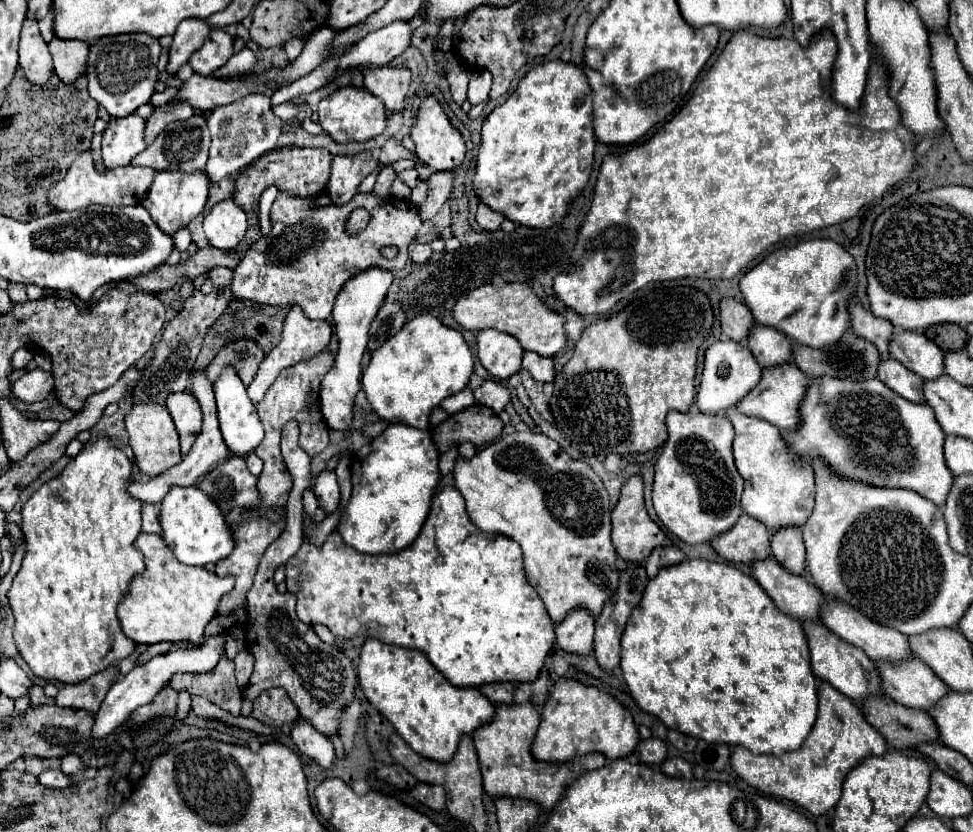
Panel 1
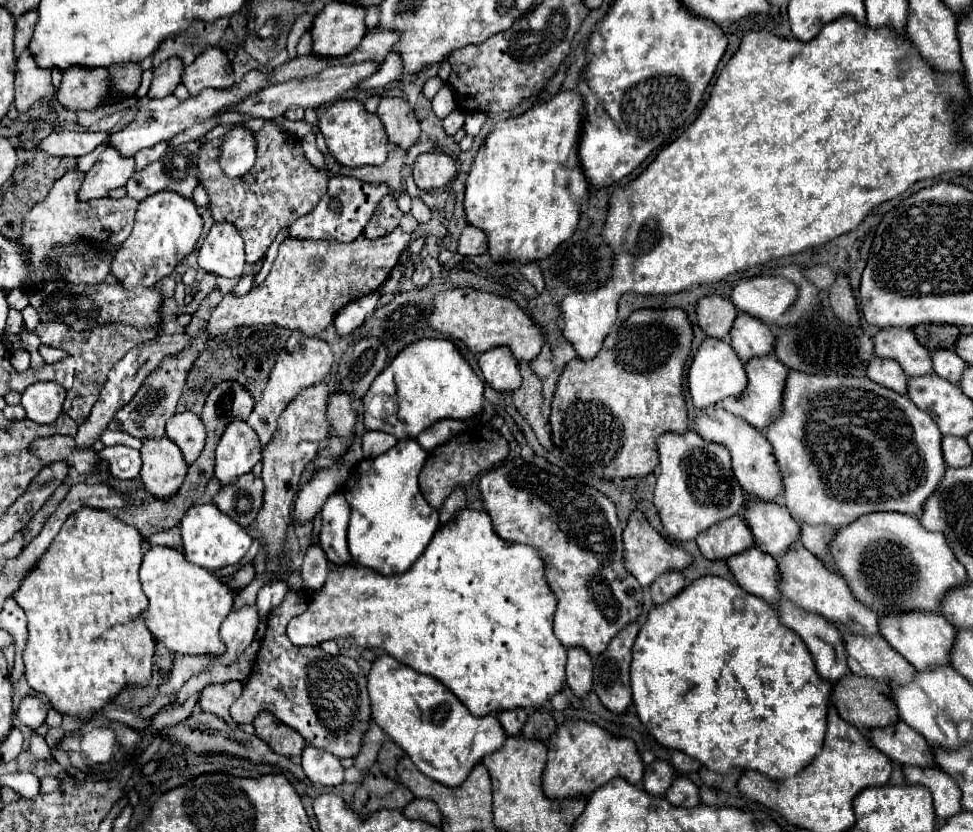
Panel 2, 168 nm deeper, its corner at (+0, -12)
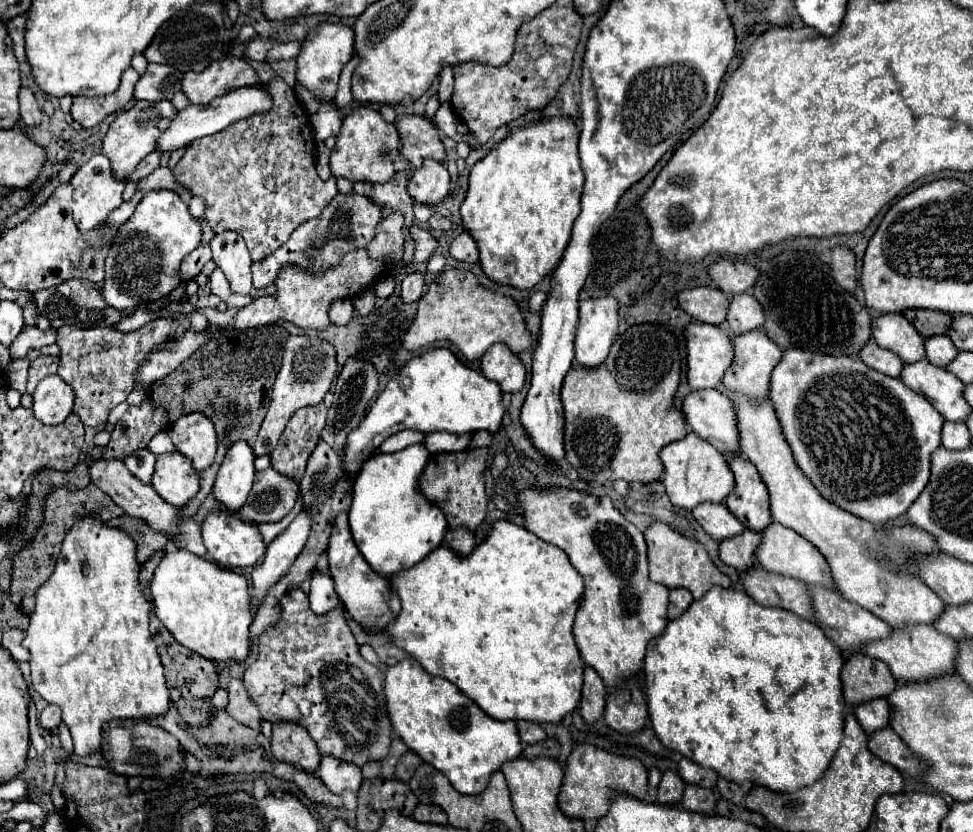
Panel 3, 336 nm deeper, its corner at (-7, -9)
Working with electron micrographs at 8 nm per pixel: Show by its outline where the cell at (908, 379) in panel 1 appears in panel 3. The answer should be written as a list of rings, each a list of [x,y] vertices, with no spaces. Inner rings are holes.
[[[872,340],[868,342],[862,350],[860,350],[860,360],[864,364],[868,364],[870,368],[882,372],[882,374],[888,374],[888,376],[894,376],[898,378],[900,372],[902,372],[902,360],[890,352],[890,350],[884,350],[884,348],[878,348],[878,344]]]

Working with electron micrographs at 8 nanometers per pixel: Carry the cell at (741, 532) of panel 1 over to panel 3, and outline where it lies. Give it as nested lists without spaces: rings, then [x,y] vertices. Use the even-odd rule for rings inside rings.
[[[702,502],[692,510],[692,516],[698,520],[698,524],[716,540],[732,538],[734,534],[740,534],[744,526],[734,518],[734,514],[724,504],[714,502]]]

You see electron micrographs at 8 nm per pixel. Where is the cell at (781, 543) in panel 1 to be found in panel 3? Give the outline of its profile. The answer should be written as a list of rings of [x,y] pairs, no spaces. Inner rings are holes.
[[[726,454],[726,464],[734,474],[734,490],[726,496],[724,504],[730,512],[746,526],[756,532],[762,532],[770,518],[768,490],[754,470],[754,466],[740,454]]]

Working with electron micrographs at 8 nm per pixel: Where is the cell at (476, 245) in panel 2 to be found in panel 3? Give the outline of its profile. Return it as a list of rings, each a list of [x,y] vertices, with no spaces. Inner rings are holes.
[[[458,234],[452,242],[450,242],[450,250],[448,254],[458,260],[458,262],[478,262],[480,254],[478,254],[478,246],[472,240],[470,234]]]

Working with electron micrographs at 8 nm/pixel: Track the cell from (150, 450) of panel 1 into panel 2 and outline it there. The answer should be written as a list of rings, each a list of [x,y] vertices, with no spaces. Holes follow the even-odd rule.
[[[167,435],[147,437],[141,447],[141,481],[143,487],[155,497],[163,499],[175,493],[185,479],[187,463],[179,453],[179,447],[171,443]]]

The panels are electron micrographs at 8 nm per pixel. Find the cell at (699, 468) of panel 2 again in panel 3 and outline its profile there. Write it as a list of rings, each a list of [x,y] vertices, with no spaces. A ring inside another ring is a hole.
[[[688,432],[682,440],[664,446],[660,458],[664,462],[664,486],[674,506],[692,510],[706,500],[720,504],[734,488],[734,476],[730,474],[724,456],[694,432]]]

